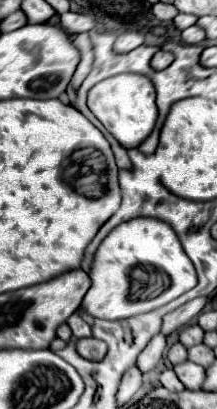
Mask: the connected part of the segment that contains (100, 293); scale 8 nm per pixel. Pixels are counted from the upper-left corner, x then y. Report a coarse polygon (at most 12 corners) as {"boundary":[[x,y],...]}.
{"boundary":[[119,224],[83,308],[121,320],[197,284],[173,228]]}

